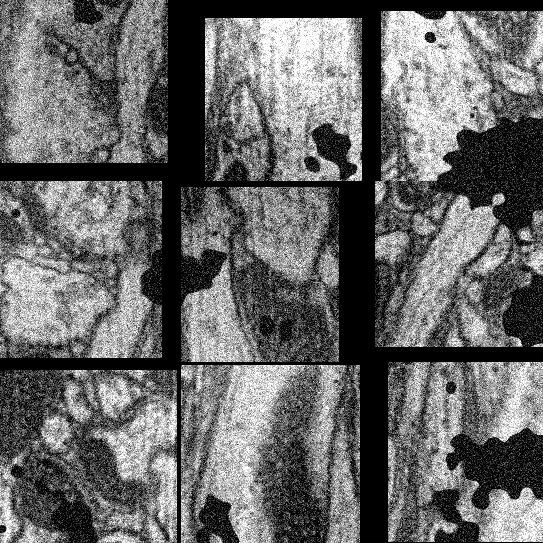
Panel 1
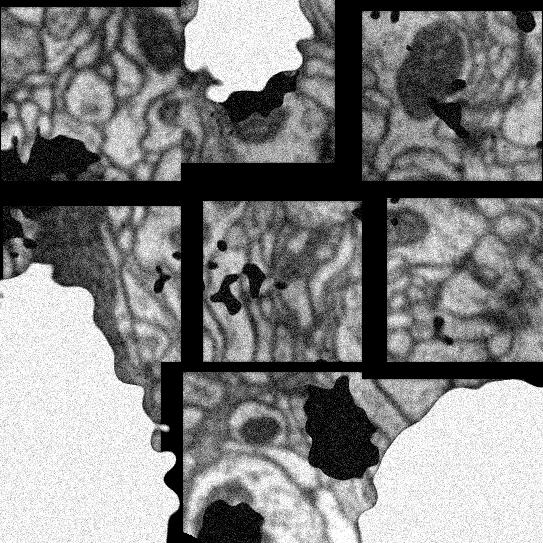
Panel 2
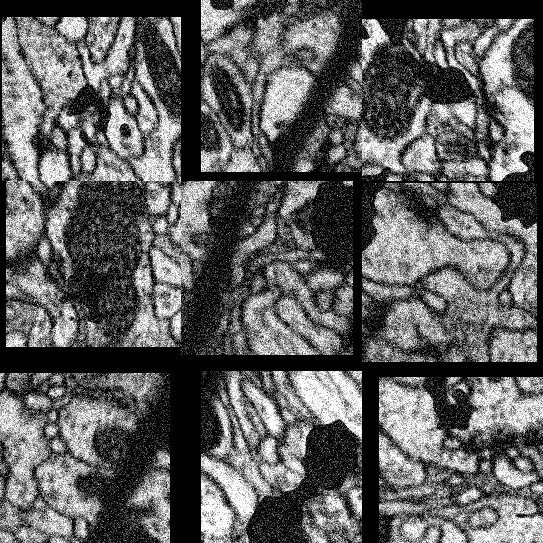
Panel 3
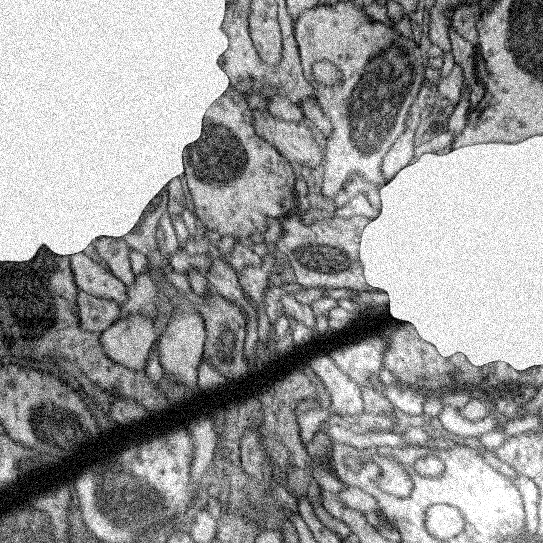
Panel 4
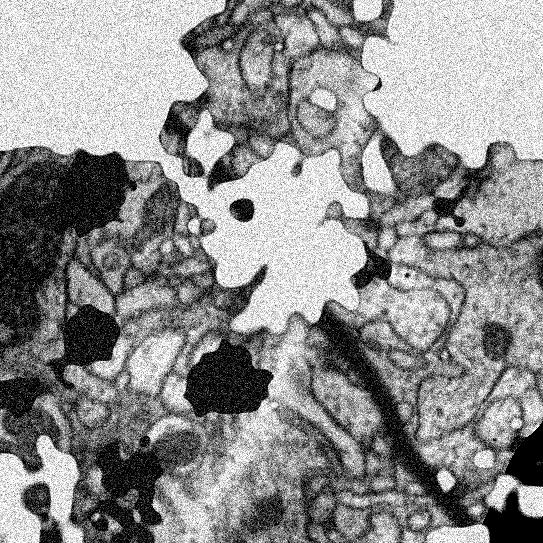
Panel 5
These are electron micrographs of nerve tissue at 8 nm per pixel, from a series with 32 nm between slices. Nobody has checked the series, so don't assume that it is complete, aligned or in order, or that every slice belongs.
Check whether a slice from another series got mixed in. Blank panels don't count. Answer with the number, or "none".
1

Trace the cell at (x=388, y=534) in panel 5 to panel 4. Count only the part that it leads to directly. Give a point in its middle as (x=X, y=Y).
(x=396, y=479)

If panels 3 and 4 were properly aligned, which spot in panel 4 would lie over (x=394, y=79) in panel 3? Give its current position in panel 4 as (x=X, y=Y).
(x=385, y=82)

